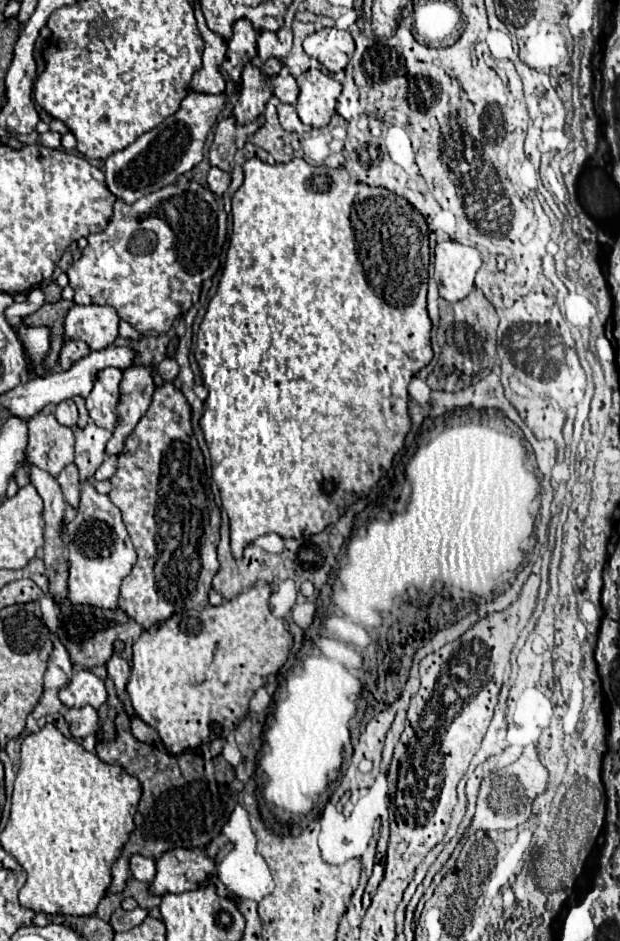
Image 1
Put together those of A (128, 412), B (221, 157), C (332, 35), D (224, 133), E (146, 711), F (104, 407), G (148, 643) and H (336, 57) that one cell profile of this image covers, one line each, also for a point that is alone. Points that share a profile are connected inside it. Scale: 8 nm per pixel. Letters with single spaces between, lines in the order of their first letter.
A
B D
C H
E G
F

